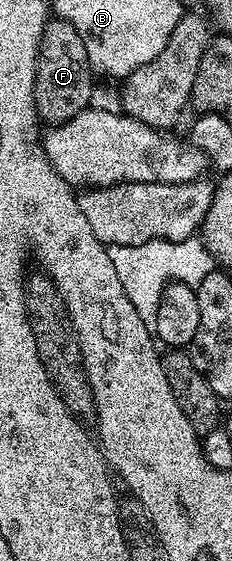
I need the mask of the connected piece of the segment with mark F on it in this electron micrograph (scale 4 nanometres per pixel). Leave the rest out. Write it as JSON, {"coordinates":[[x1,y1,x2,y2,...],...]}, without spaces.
{"coordinates":[[60,19,50,20,45,26,45,34,41,40,41,56,37,62,37,82,35,83,35,99,37,115,48,126,61,125,71,120,83,110,90,108,89,96,93,93,94,70,87,59,87,47,83,47,83,39,71,23]]}

